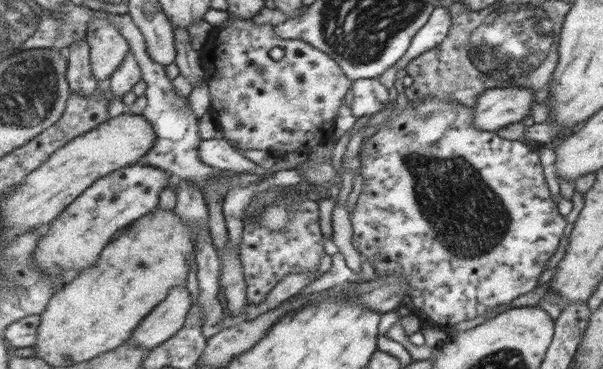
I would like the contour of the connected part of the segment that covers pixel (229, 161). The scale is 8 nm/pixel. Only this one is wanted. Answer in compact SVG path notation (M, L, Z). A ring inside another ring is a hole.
M223 138L200 140L198 157L201 162L221 171L233 170L235 173L242 174L249 173L255 168L255 163L233 150L228 141Z

